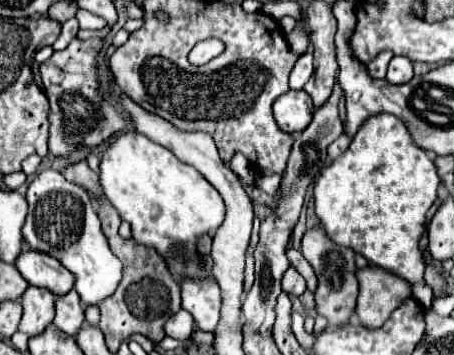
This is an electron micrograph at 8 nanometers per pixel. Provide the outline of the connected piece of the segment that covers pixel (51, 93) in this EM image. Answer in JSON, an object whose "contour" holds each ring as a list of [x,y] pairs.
{"contour":[[[75,38],[65,50],[53,52],[49,60],[41,64],[41,80],[45,88],[45,96],[49,100],[49,154],[55,158],[67,158],[79,150],[95,150],[121,132],[127,126],[127,118],[113,104],[109,104],[99,92],[99,72],[97,72],[97,56],[103,48],[101,38],[79,40]]]}

